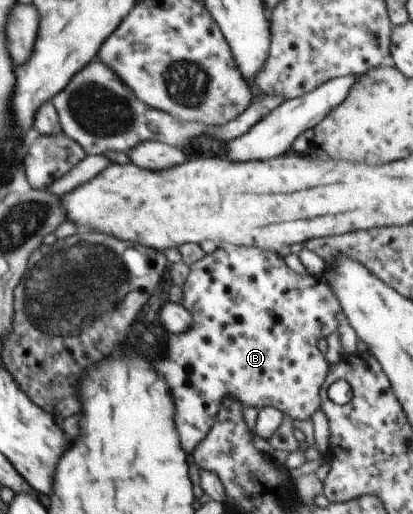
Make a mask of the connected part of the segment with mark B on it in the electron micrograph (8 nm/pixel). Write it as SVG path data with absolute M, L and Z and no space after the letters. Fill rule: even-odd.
M222 242L214 252L205 254L204 257L193 263L181 288L183 289L181 304L193 317L193 327L190 326L184 333L179 334L162 332L164 333L164 339L162 340L166 346L167 358L156 361L154 369L164 375L166 383L170 387L170 393L174 397L176 427L178 427L182 449L188 455L193 453L195 447L209 434L210 428L214 425L217 418L217 413L221 409L222 402L227 398L237 399L242 404L244 410L252 407L254 410L260 411L262 408L272 406L293 420L311 419L314 412L321 407L319 393L329 370L329 361L316 345L318 345L320 339L327 338L331 333L336 332L342 321L346 319L341 303L338 301L337 295L334 295L329 283L322 279L322 277L309 274L307 271L304 273L292 271L278 252L266 251L259 247L235 246L231 243Z

